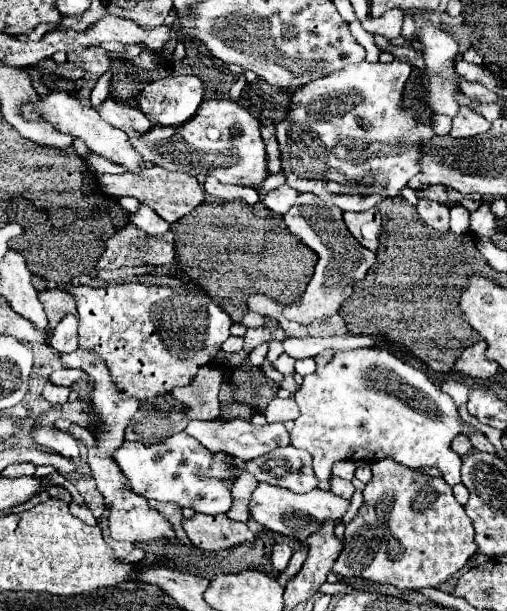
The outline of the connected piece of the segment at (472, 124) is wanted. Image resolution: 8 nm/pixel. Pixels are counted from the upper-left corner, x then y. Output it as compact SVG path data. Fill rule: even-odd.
M463 106L459 114L453 118L451 136L453 138L471 138L477 134L483 134L491 128L491 124L477 112L473 112L469 106Z

